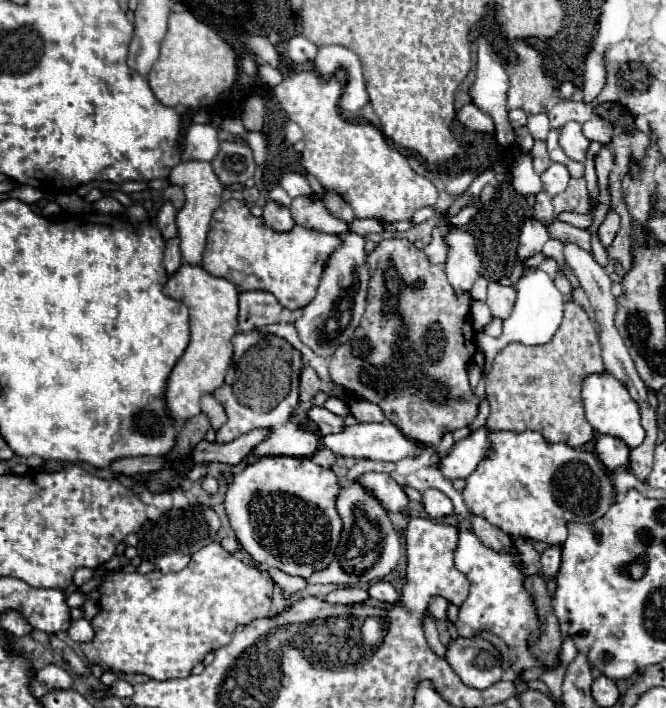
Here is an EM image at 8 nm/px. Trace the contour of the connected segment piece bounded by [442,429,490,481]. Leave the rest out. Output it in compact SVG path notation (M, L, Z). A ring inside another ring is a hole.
M478 429L470 437L456 441L452 453L442 461L442 475L450 481L454 479L466 479L480 459L490 453L488 449L488 429Z

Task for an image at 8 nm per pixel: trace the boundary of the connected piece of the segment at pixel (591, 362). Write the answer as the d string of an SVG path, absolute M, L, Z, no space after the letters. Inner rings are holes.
M566 303L564 321L548 345L506 345L496 355L486 375L486 397L490 401L486 427L516 433L530 429L542 433L548 443L566 443L574 449L582 447L594 437L580 397L580 385L592 373L604 373L598 335L586 311L576 303Z

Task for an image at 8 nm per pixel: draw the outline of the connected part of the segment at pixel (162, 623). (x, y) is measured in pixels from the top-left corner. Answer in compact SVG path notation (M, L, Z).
M212 541L210 545L196 551L190 563L178 573L160 575L158 571L150 571L146 575L140 575L114 571L106 575L104 583L100 585L100 613L92 623L96 637L90 643L82 643L82 649L90 663L100 663L104 669L144 673L152 679L188 677L192 667L200 663L206 653L228 645L238 625L268 617L272 591L274 581L268 571L242 563L220 543Z

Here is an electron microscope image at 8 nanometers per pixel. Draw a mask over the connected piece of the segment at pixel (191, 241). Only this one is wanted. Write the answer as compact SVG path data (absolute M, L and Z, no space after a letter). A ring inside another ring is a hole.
M184 161L184 163L178 163L170 173L170 183L182 187L182 191L186 195L184 207L176 213L182 263L200 265L206 235L208 235L208 229L210 229L210 219L212 219L214 209L220 207L220 203L222 203L224 185L218 181L218 177L214 175L212 165L208 161Z

